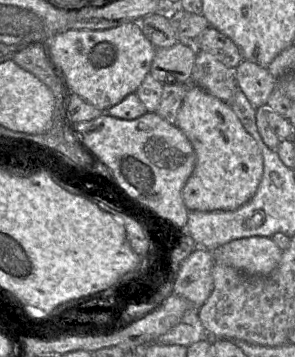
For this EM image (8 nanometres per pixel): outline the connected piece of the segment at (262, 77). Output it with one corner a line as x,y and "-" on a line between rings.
243,60
234,70
237,87
251,104
255,108
266,107
278,79
267,68
247,60

